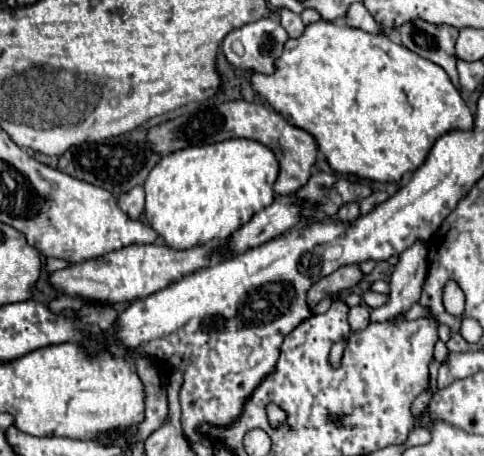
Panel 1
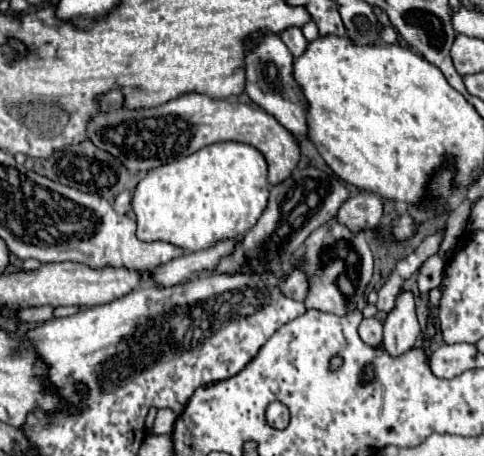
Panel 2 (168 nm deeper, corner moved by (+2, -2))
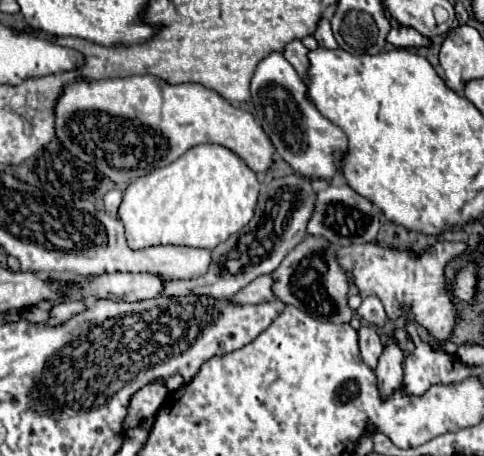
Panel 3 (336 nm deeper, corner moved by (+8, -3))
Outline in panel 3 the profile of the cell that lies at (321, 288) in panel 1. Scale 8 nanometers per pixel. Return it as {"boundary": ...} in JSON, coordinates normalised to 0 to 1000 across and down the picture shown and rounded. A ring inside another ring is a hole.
{"boundary":[[[537,605],[521,614],[512,627],[504,627],[504,636],[488,640],[475,654],[479,667],[541,667],[541,662],[562,662],[562,658],[566,658],[566,645],[562,645],[558,605]]]}

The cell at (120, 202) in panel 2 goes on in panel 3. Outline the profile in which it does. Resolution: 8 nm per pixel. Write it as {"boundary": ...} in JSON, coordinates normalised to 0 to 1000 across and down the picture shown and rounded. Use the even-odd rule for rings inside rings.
{"boundary":[[[227,417],[227,421],[215,425],[215,456],[227,474],[240,474],[240,461],[244,461],[248,443],[252,443],[252,421],[248,417]]]}

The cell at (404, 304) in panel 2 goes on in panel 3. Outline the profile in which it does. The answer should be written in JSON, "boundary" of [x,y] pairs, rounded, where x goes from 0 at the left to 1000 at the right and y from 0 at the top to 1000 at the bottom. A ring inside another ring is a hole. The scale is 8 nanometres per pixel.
{"boundary":[[[818,724],[814,737],[798,750],[793,776],[785,781],[781,807],[777,807],[777,829],[781,829],[781,855],[785,855],[785,873],[806,873],[814,864],[818,851],[831,846],[831,768],[818,754],[818,746],[831,746],[835,728]]]}

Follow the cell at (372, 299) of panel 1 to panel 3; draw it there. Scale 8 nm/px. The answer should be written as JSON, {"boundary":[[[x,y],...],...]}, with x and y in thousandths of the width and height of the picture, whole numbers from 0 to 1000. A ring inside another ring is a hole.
{"boundary":[[[777,649],[752,654],[748,667],[740,671],[736,689],[740,689],[744,697],[752,697],[752,702],[756,702],[760,711],[769,711],[769,715],[789,719],[789,715],[798,711],[798,684],[793,684],[793,671],[789,671],[789,662],[785,662]]]}

